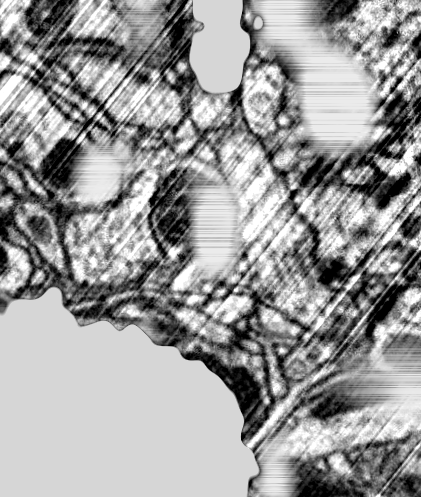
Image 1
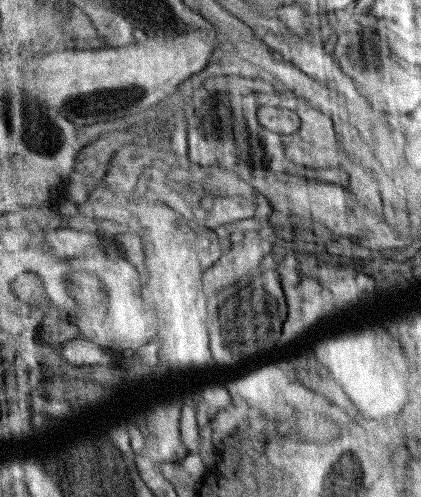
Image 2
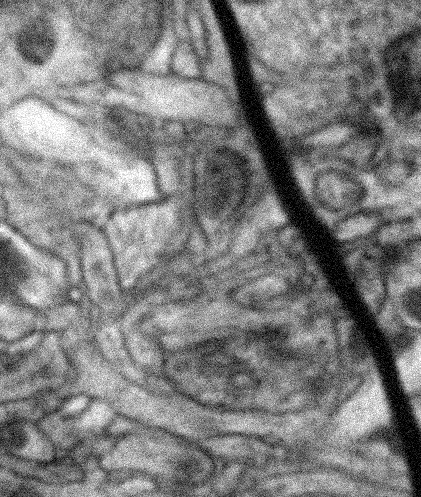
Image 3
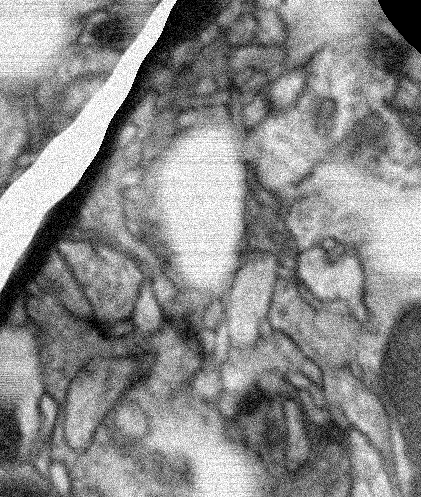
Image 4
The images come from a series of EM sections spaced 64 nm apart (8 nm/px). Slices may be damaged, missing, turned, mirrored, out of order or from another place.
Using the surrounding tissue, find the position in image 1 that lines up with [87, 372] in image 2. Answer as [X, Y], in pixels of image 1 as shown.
[351, 155]

